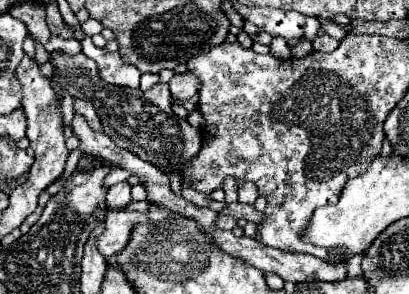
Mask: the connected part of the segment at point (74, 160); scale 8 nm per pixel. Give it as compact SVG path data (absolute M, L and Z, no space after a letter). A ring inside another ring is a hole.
M79 148L75 149L69 154L65 170L57 180L70 176L76 170L77 163L79 162L81 155L82 152Z

